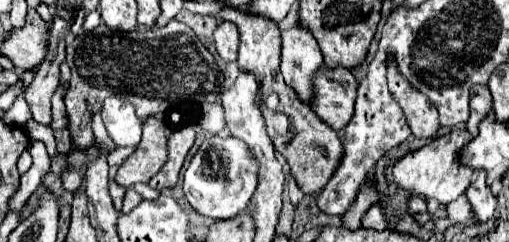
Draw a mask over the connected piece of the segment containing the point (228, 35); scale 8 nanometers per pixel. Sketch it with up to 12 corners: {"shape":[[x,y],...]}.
{"shape":[[233,22],[215,28],[215,46],[225,62],[237,60],[239,32]]}

